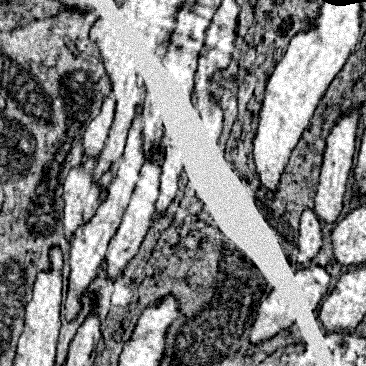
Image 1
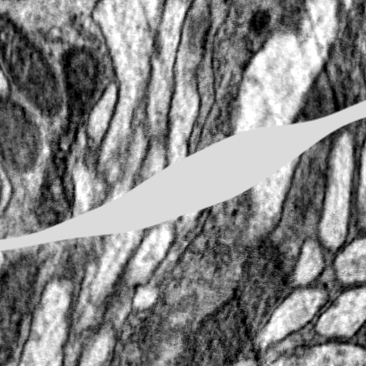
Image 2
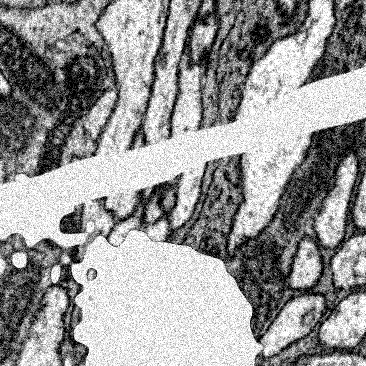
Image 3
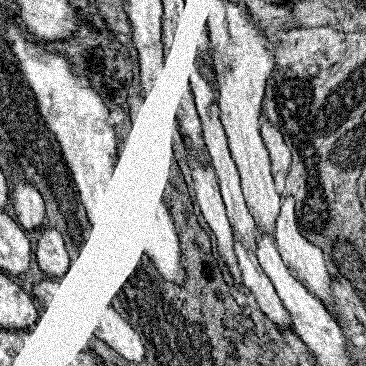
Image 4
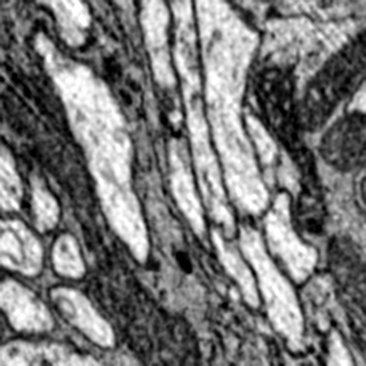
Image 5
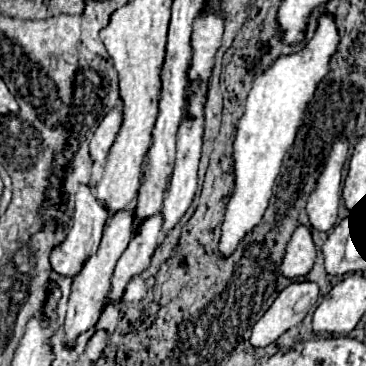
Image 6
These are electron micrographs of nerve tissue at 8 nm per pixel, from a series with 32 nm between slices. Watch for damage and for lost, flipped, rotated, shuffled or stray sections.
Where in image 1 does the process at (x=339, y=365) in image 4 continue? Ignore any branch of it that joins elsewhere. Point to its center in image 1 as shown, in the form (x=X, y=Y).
(x=89, y=248)

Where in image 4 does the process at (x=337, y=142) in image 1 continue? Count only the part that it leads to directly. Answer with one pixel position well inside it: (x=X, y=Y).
(x=30, y=211)

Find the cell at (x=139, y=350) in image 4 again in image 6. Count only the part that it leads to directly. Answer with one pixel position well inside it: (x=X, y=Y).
(x=294, y=302)

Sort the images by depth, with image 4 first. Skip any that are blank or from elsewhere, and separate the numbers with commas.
4, 5, 6, 3, 2, 1

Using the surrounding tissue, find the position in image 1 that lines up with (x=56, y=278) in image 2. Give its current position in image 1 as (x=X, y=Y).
(x=45, y=276)

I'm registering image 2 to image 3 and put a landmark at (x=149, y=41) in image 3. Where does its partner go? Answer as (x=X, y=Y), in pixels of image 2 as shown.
(x=147, y=35)

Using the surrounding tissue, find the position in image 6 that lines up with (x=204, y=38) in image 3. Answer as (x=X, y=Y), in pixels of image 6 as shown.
(x=206, y=43)

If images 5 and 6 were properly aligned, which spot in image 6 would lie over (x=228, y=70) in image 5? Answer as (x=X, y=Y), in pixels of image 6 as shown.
(x=137, y=70)

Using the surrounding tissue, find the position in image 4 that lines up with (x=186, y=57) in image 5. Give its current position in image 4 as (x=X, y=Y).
(x=198, y=62)

